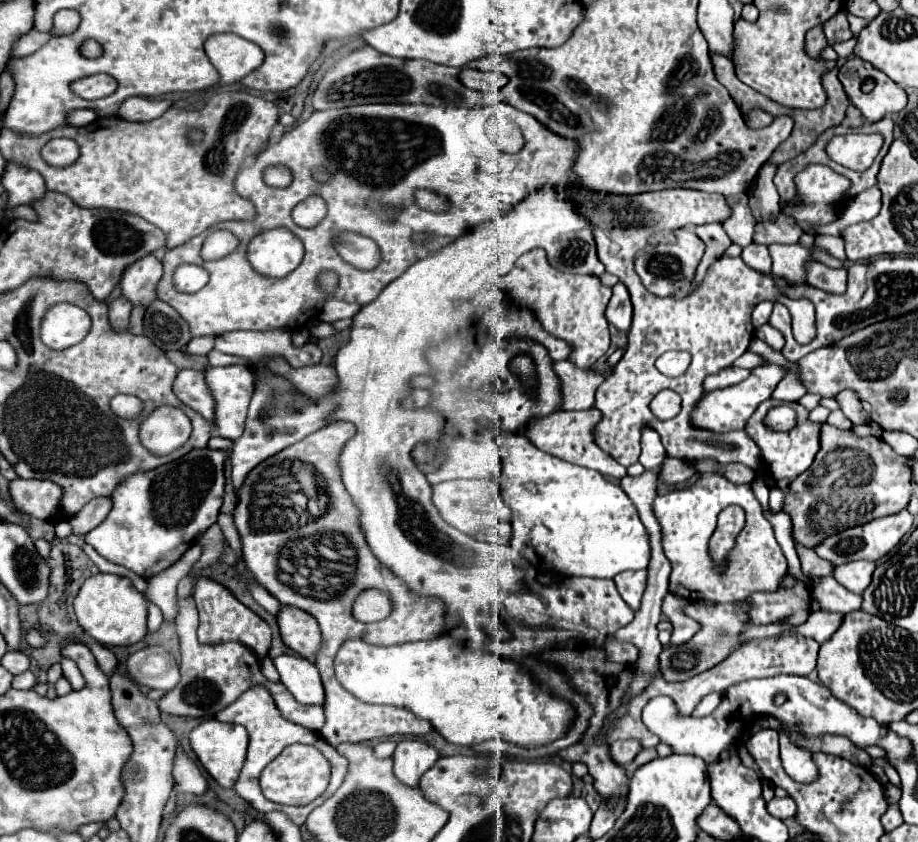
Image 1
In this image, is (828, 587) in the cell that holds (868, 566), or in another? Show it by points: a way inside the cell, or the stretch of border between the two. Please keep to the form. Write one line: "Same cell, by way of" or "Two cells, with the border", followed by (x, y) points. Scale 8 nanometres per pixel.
Two cells, with the border (832, 576), (833, 579), (837, 581), (837, 583), (840, 583), (843, 587), (846, 587), (849, 591), (851, 591), (852, 594), (862, 595)

